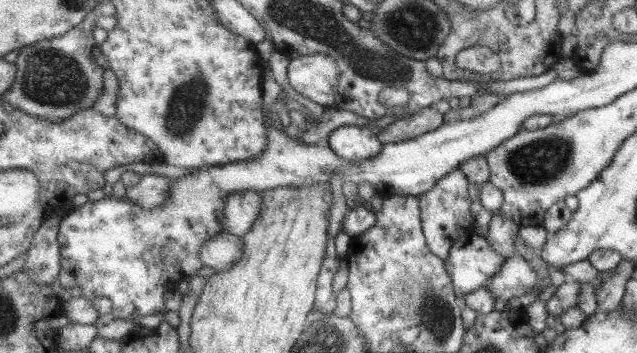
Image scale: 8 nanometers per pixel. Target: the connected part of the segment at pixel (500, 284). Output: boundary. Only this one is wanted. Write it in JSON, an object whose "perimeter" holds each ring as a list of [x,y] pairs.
{"perimeter":[[[515,254],[505,259],[501,270],[489,279],[486,288],[496,299],[510,303],[530,293],[539,282],[529,260]]]}

